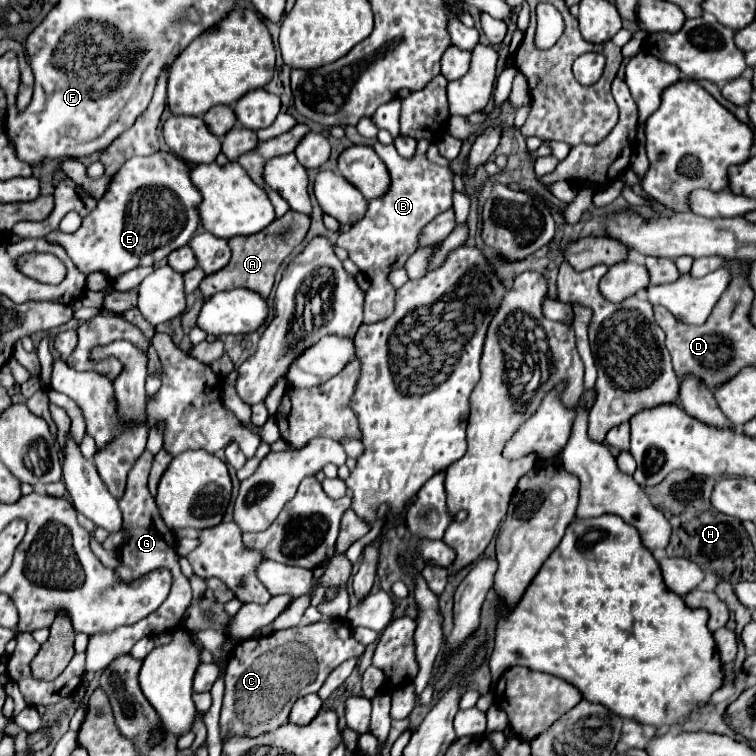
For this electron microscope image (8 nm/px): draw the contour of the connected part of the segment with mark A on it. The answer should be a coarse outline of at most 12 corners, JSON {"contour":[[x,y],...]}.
{"contour":[[290,210],[252,236],[234,236],[230,262],[200,284],[204,298],[272,292],[280,264],[310,228]]}

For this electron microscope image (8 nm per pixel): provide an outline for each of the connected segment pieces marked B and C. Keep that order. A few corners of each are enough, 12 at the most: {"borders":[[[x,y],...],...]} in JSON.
{"borders":[[[374,142],[392,184],[336,240],[368,276],[364,324],[394,310],[402,268],[436,214],[452,172]],[[344,620],[238,642],[222,740],[286,724],[362,656]]]}

